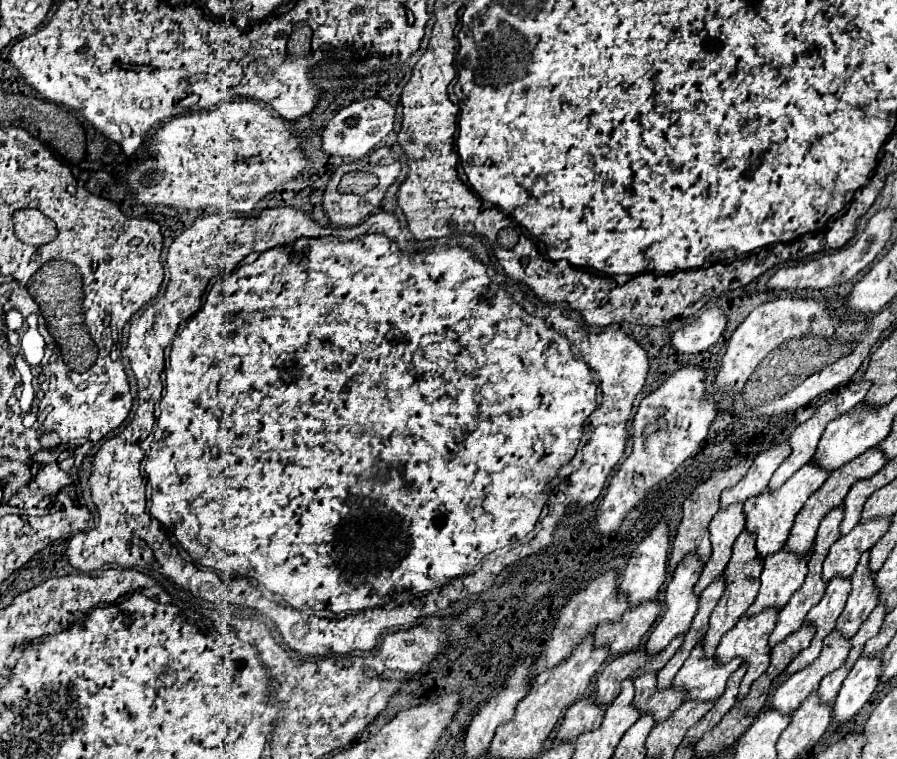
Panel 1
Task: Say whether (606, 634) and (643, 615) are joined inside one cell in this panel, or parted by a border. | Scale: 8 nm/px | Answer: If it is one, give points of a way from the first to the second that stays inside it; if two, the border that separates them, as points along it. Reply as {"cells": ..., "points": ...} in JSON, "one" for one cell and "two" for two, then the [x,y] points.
{"cells":"one","points":[[630,627]]}

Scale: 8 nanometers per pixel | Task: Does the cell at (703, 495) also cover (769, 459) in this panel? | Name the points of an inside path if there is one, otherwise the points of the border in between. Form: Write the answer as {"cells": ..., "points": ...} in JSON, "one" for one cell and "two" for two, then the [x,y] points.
{"cells":"two","points":[[721,509],[719,503],[720,496],[742,480],[746,472],[751,468],[752,458]]}

